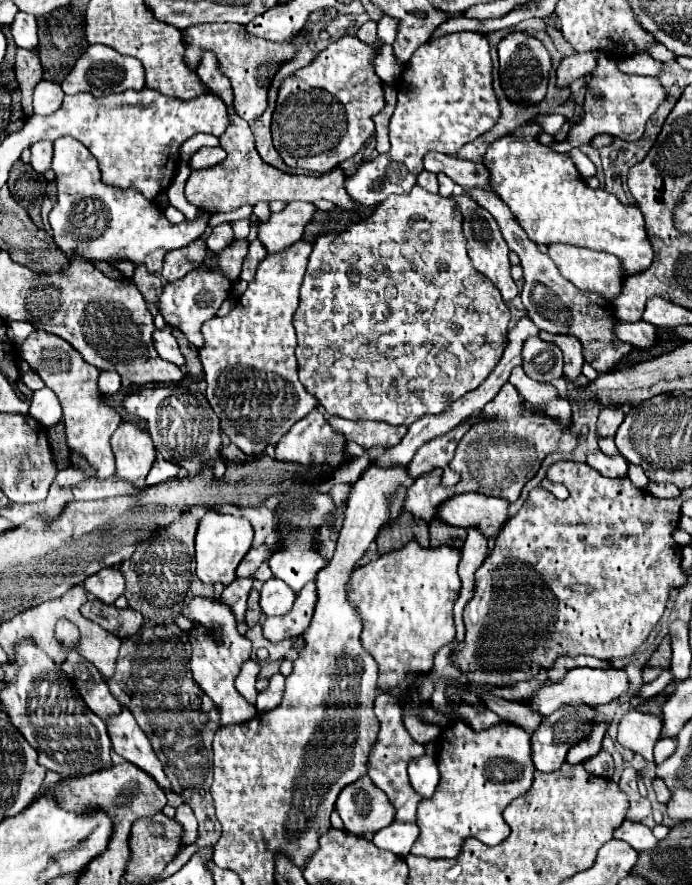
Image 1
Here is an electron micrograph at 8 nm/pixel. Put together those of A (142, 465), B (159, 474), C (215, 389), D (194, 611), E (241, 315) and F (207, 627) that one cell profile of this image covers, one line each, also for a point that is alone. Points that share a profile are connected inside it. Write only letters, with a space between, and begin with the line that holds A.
A
B
C E
D F

